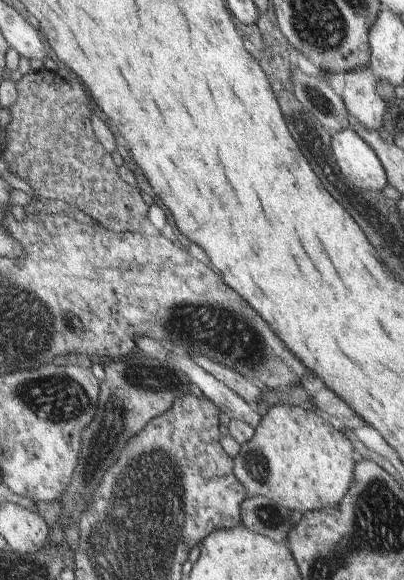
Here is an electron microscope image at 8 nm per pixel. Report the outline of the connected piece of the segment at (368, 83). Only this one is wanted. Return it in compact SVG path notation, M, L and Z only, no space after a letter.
M368 66L349 70L343 75L343 89L340 97L346 111L357 119L362 127L378 130L385 112L385 103L375 91L375 76Z

